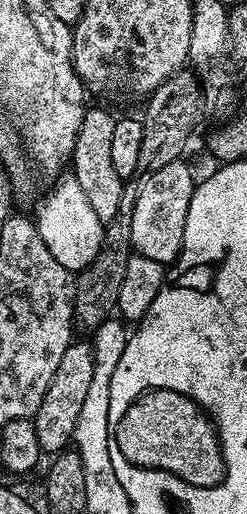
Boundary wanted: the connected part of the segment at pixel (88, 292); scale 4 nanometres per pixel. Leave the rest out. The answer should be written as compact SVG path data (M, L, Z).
M183 68L160 88L149 95L145 103L146 111L140 114L144 137L140 143L140 157L136 163L136 172L123 185L120 196L120 208L116 208L116 216L105 223L102 236L102 250L77 275L74 283L74 321L87 332L93 332L99 325L115 313L120 296L120 284L124 280L124 268L128 268L128 260L132 253L132 208L136 208L136 196L140 196L140 188L153 174L160 172L167 164L179 161L186 150L186 141L198 122L198 106L200 110L200 83L189 69Z

